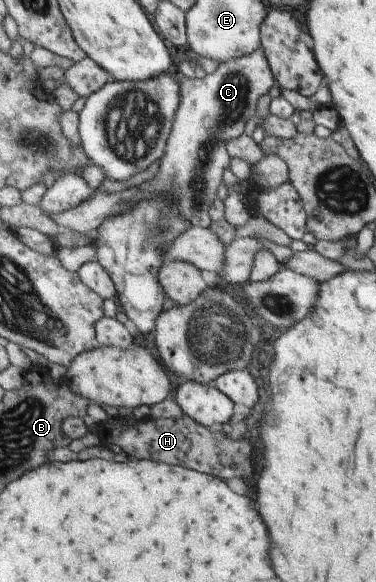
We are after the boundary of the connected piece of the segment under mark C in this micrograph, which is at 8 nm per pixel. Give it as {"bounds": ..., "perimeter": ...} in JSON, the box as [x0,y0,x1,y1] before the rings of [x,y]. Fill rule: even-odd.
{"bounds":[49,48,278,234],"perimeter":[[[259,48],[249,56],[222,62],[218,65],[218,69],[213,74],[205,75],[203,78],[183,77],[181,79],[182,101],[175,117],[175,124],[166,146],[166,153],[160,160],[160,169],[157,175],[149,181],[130,187],[121,192],[103,192],[97,191],[91,200],[83,202],[79,208],[61,212],[61,214],[49,214],[49,216],[58,222],[61,227],[77,231],[81,234],[91,234],[99,230],[101,222],[105,222],[107,218],[131,212],[135,208],[137,202],[141,200],[151,200],[157,196],[171,196],[177,202],[177,208],[181,212],[181,216],[187,219],[193,227],[201,226],[210,228],[214,223],[209,216],[209,210],[217,198],[219,186],[224,182],[224,174],[230,170],[230,164],[233,160],[227,152],[227,142],[233,138],[239,138],[245,130],[247,124],[252,118],[257,117],[257,102],[263,94],[267,94],[269,89],[278,84],[274,71],[271,70],[270,62],[263,48]]]}

